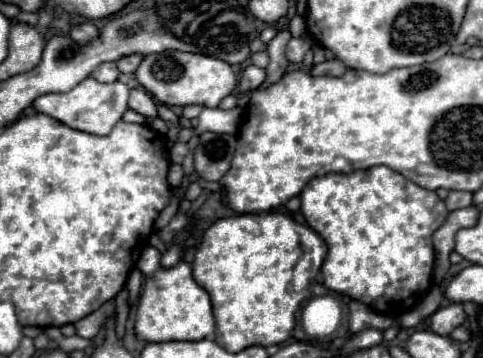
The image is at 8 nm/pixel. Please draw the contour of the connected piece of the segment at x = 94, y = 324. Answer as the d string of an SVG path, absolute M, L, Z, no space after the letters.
M108 301L108 303L102 305L98 311L90 313L88 317L80 319L78 323L74 323L74 327L76 327L76 335L86 337L86 339L96 337L98 331L100 331L100 327L102 327L104 317L108 317L108 315L112 315L112 313L114 313L114 301Z

